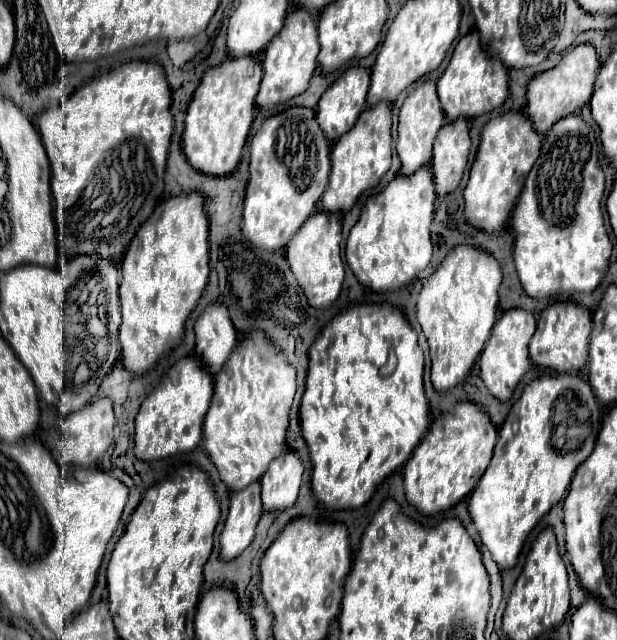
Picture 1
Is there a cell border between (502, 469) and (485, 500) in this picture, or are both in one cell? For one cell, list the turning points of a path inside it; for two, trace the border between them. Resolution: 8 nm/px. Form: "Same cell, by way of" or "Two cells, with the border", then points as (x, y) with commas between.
Same cell, by way of (490, 482)

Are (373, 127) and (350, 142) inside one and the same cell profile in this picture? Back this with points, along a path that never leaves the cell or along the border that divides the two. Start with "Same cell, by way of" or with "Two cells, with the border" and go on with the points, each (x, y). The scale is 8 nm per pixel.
Same cell, by way of (361, 135)

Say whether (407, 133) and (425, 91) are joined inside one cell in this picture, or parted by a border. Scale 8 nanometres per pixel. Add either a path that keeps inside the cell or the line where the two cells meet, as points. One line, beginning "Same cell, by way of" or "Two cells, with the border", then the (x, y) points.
Same cell, by way of (420, 111)

